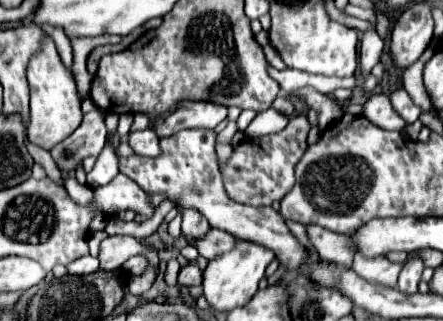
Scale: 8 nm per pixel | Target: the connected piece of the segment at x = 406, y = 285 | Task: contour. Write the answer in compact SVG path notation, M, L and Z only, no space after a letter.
M414 258L414 260L410 260L406 266L404 266L404 270L400 272L400 278L398 278L398 290L402 292L402 294L416 294L418 292L418 276L422 274L422 270L424 270L424 264L422 264L422 260L420 258Z

